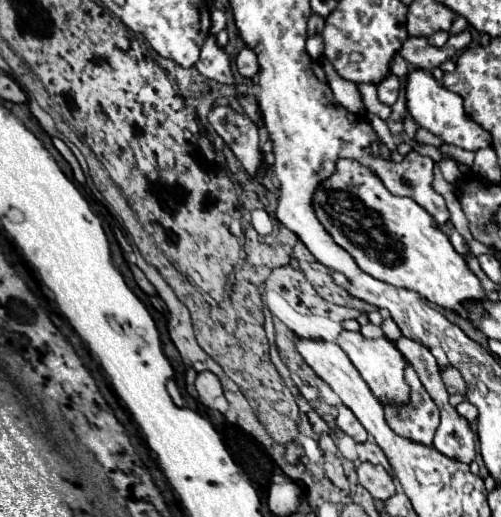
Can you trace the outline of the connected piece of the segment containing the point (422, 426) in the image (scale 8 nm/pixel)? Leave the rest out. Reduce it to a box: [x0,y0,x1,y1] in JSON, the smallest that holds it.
[384,365,440,445]

